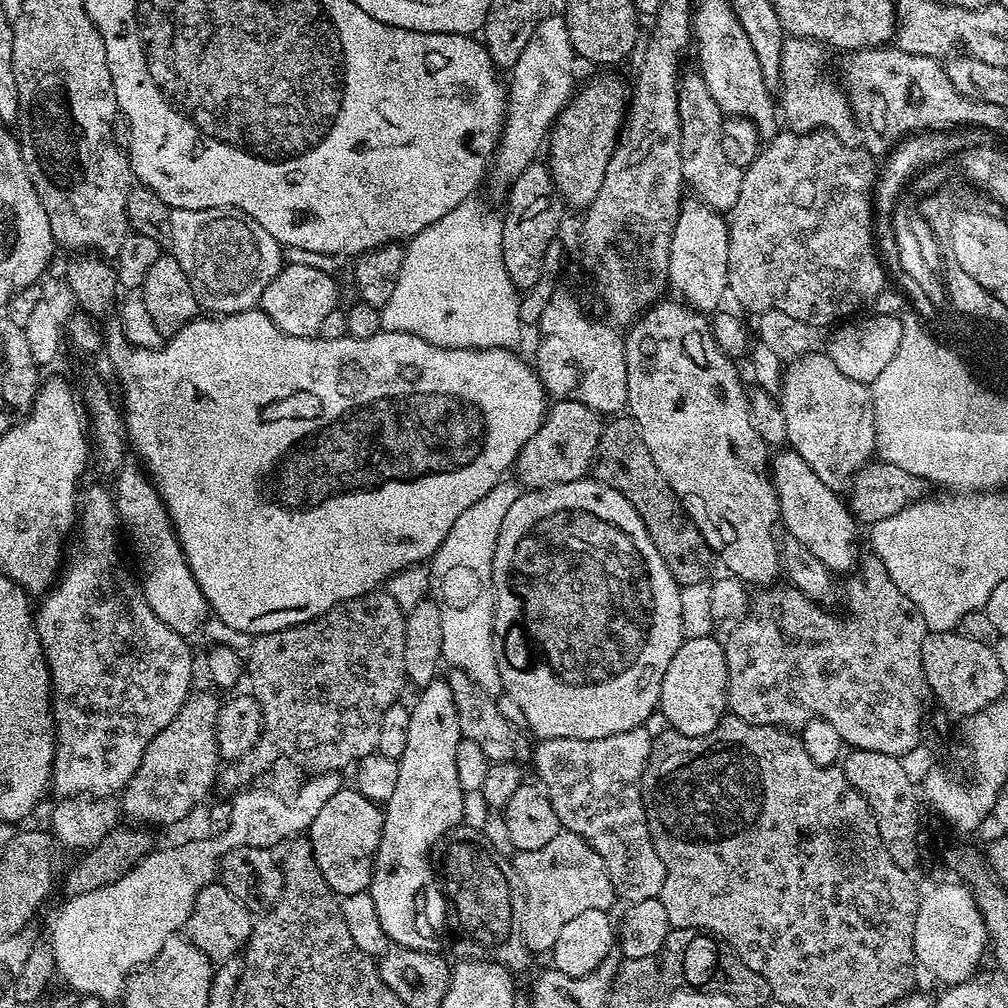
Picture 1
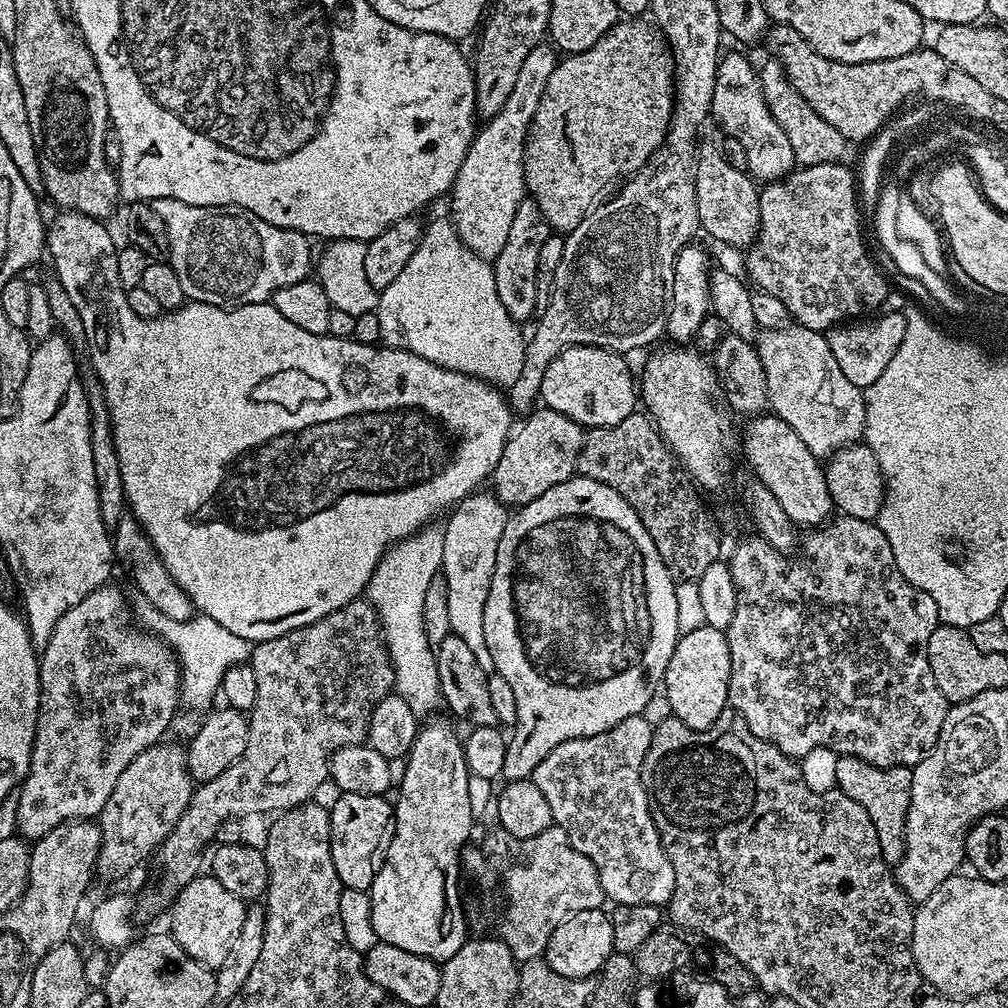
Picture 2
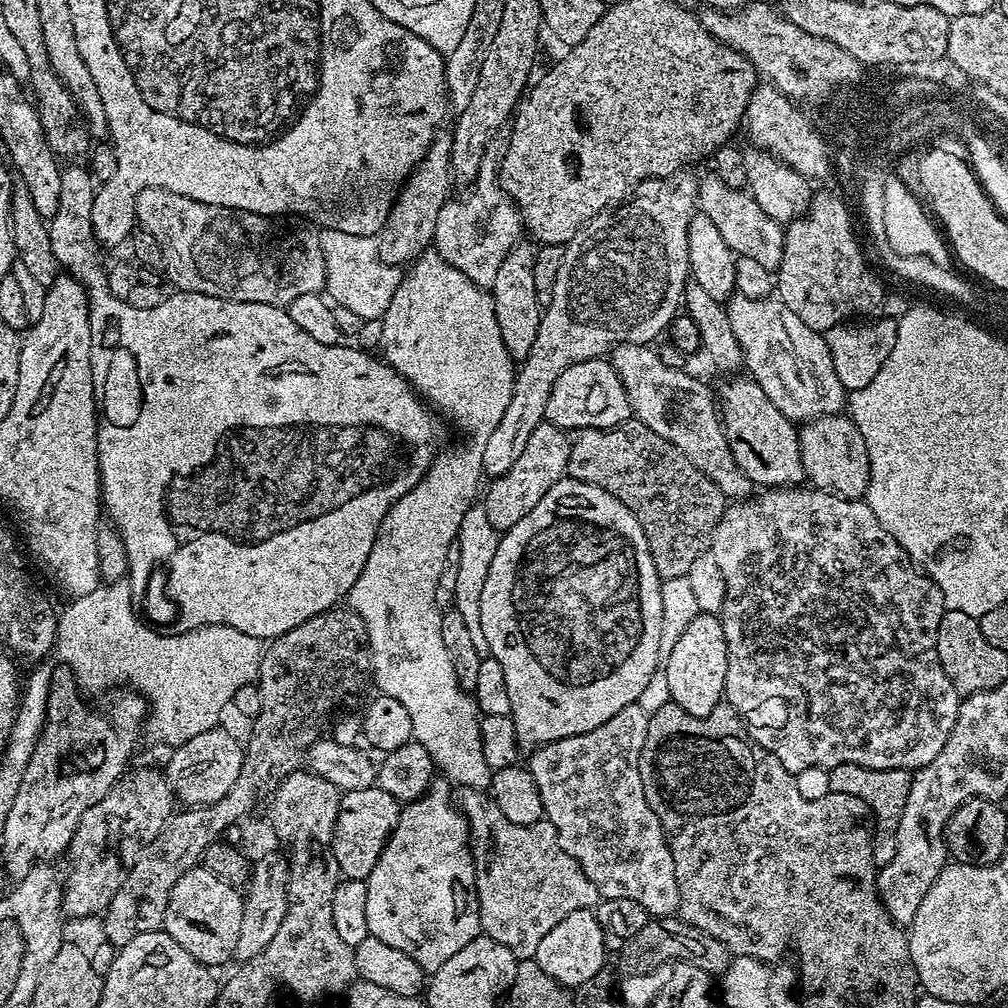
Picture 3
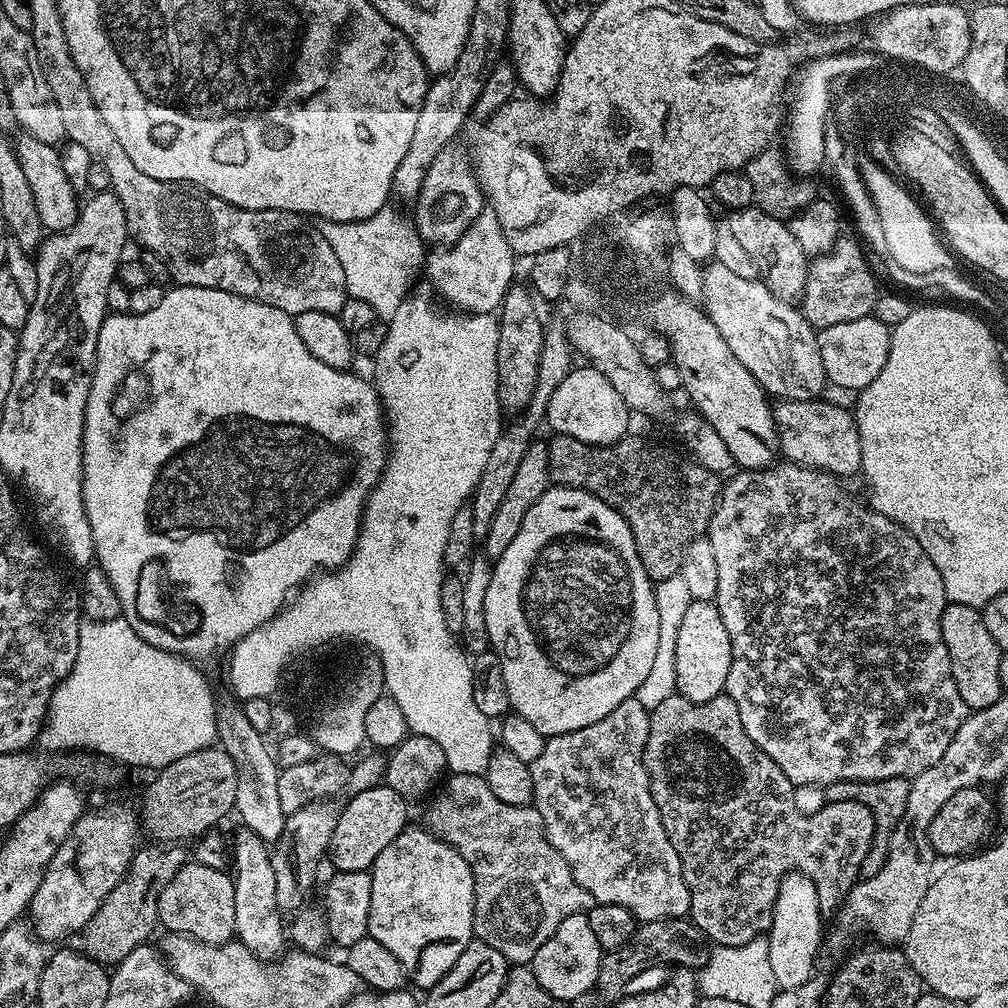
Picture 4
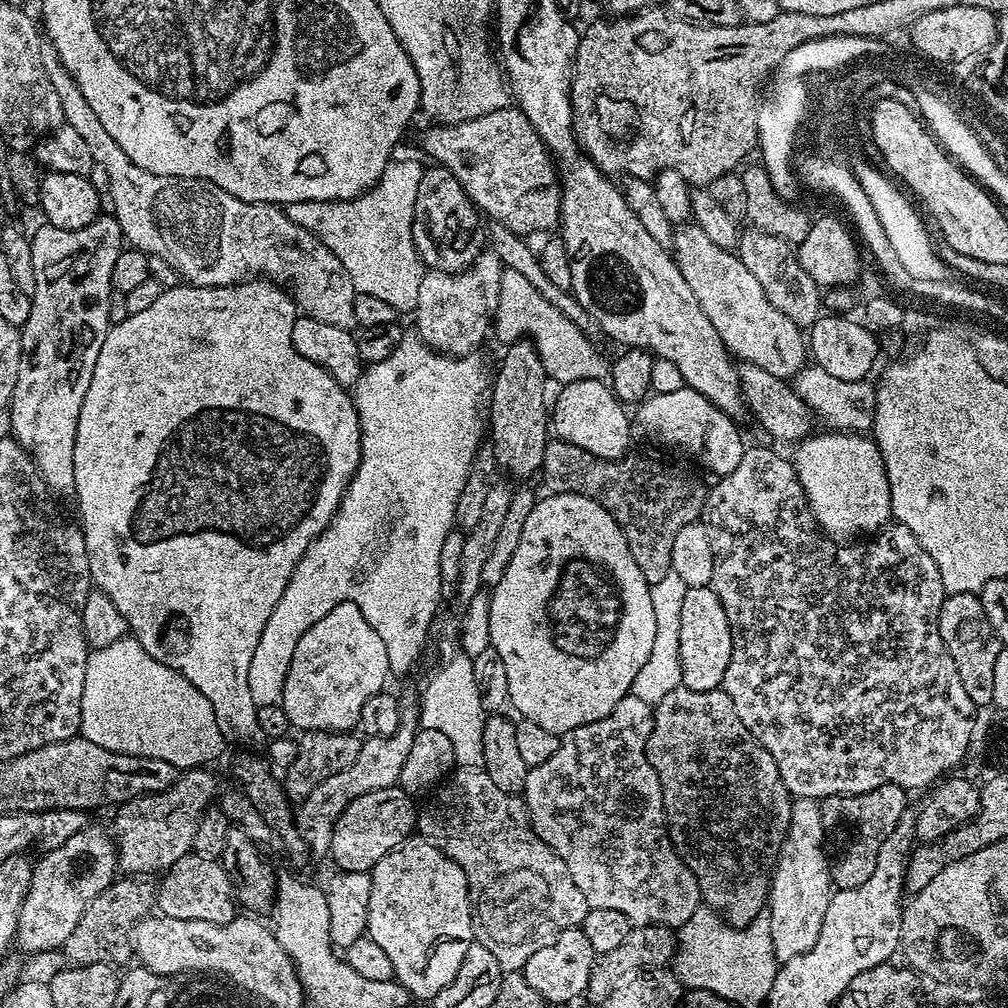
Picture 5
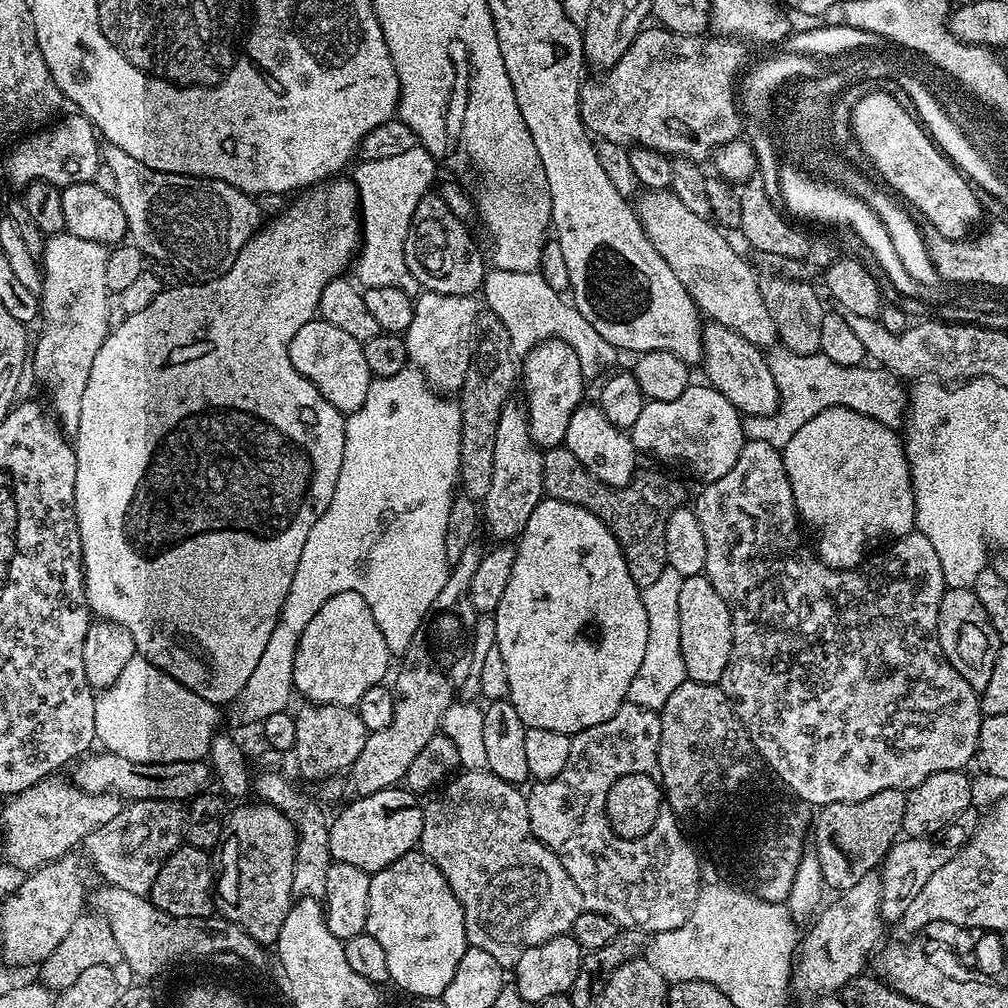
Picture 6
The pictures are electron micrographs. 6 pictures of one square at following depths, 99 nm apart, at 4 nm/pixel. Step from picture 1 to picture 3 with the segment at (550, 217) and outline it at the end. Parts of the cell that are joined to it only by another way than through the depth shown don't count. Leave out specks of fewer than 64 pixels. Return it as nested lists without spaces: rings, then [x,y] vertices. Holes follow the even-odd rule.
[[[531,239],[517,242],[502,260],[502,266],[498,266],[498,275],[490,289],[494,318],[498,318],[502,342],[514,362],[524,360],[530,354],[530,346],[534,346],[534,338],[538,338],[542,305],[538,302],[538,290],[534,290],[536,249],[537,245]]]

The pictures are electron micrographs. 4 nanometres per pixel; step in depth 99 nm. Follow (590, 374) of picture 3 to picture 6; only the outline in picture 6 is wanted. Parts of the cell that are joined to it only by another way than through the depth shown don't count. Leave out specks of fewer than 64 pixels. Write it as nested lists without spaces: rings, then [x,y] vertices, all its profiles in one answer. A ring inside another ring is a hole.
[[[585,402],[574,410],[570,426],[566,426],[563,447],[572,451],[574,458],[578,458],[578,462],[582,462],[594,478],[612,488],[625,488],[638,471],[638,453],[632,445],[631,435],[625,429],[614,426],[595,403]]]

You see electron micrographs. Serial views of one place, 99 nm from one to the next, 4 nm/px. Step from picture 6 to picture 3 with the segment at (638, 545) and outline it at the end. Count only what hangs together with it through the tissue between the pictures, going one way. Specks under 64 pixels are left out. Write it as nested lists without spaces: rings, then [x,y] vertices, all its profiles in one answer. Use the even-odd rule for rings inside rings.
[[[635,418],[625,420],[616,428],[575,429],[570,436],[570,458],[568,459],[567,475],[578,482],[598,486],[602,490],[606,490],[606,494],[614,494],[614,498],[618,498],[618,502],[622,502],[622,506],[626,506],[626,510],[630,510],[630,514],[634,514],[634,518],[638,518],[638,526],[642,526],[642,530],[646,534],[650,554],[654,558],[654,566],[658,570],[661,581],[687,576],[690,566],[697,561],[703,552],[711,549],[712,535],[716,533],[716,528],[720,525],[720,519],[726,507],[726,498],[722,494],[722,490],[718,490],[718,486],[706,474],[702,474],[702,470],[698,470],[698,466],[694,466],[694,462],[690,462],[690,458],[686,454],[682,454],[682,450],[678,450],[678,446],[666,442],[666,438],[654,434],[654,430],[650,430],[650,426],[646,426],[641,420]]]

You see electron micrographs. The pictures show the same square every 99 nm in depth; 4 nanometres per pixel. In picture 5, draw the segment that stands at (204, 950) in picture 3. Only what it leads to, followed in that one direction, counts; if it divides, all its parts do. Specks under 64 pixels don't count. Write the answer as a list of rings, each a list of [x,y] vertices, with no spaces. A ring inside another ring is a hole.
[[[195,854],[183,856],[163,873],[161,880],[164,881],[160,888],[158,884],[158,891],[154,896],[159,915],[190,922],[229,924],[238,914],[238,901],[234,895],[232,879],[228,877],[220,860],[198,858]]]

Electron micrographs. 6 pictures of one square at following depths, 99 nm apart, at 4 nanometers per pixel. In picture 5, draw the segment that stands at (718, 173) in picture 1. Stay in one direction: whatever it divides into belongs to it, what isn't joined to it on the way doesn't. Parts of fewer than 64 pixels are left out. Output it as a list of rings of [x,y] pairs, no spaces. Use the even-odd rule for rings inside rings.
[[[746,230],[739,233],[738,255],[742,266],[758,278],[758,286],[762,286],[762,294],[770,298],[770,306],[782,310],[790,322],[797,324],[800,329],[808,330],[822,315],[822,289],[820,285],[802,270],[800,257],[794,251],[793,245],[774,234],[766,234],[759,230]]]

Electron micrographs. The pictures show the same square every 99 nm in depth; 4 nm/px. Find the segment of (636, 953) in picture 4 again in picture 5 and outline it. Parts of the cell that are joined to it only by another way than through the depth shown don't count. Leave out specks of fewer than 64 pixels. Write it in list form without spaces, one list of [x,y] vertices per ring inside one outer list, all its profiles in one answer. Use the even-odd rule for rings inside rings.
[[[637,924],[626,934],[626,938],[614,950],[606,950],[599,953],[590,966],[590,978],[586,982],[586,990],[583,994],[585,1001],[596,1006],[603,1006],[606,998],[614,994],[626,982],[630,982],[636,976],[643,976],[657,970],[664,970],[673,963],[676,953],[678,936],[675,931],[661,924]]]

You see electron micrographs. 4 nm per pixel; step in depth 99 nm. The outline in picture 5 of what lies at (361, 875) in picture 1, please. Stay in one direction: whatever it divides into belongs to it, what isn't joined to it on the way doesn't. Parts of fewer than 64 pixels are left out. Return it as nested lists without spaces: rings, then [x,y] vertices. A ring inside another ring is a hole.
[[[399,786],[370,790],[370,794],[362,794],[362,798],[354,798],[346,810],[336,820],[330,857],[341,872],[367,872],[375,864],[382,862],[390,850],[394,850],[416,828],[418,808],[413,797],[409,796]]]

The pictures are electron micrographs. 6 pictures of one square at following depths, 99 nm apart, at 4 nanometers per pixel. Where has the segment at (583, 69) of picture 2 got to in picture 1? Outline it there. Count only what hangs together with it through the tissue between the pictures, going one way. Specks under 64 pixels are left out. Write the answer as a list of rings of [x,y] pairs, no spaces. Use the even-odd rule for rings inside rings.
[[[600,76],[590,81],[561,110],[546,144],[546,167],[565,205],[573,204],[579,210],[584,210],[594,202],[604,181],[606,166],[622,135],[625,119],[626,84],[624,88],[623,82],[612,76]]]

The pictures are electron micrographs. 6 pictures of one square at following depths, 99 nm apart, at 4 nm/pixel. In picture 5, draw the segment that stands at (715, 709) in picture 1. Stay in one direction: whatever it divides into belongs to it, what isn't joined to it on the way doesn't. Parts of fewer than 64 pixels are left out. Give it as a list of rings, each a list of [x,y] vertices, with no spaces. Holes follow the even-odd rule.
[[[712,587],[688,588],[682,602],[682,618],[678,634],[678,654],[682,662],[683,687],[690,690],[714,690],[724,683],[726,666],[730,666],[732,635],[726,610]]]

